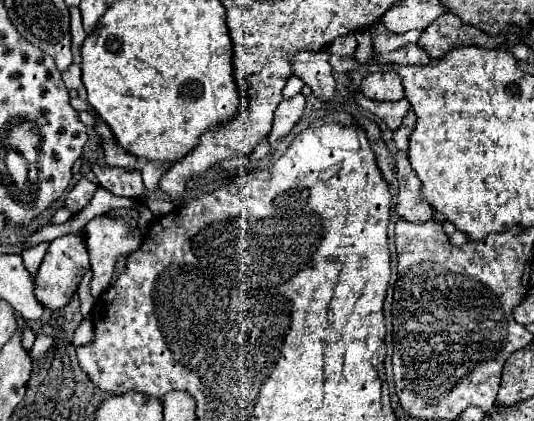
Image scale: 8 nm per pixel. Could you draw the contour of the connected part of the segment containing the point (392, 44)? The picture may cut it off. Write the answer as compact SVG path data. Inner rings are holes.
M380 23L372 25L370 33L372 33L372 41L374 41L374 51L376 53L388 53L388 51L400 49L400 47L404 47L408 43L418 43L418 39L422 35L422 31L408 31L404 35L392 35Z

